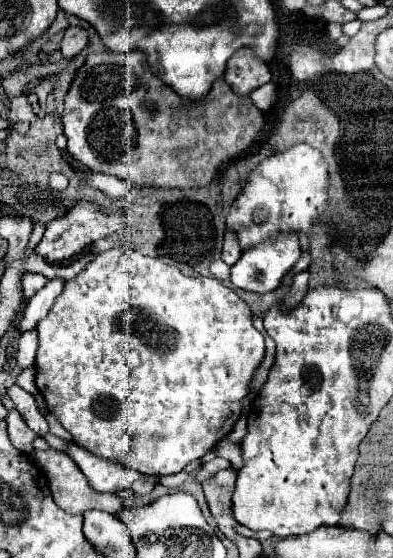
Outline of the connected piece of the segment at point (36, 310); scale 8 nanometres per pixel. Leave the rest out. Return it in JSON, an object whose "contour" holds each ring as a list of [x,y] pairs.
{"contour":[[[53,278],[45,284],[45,288],[41,288],[41,292],[37,292],[35,296],[29,298],[25,318],[21,320],[21,332],[33,330],[37,326],[37,322],[41,318],[45,318],[45,314],[51,310],[55,298],[63,292],[63,288],[65,288],[65,282],[61,278]]]}

